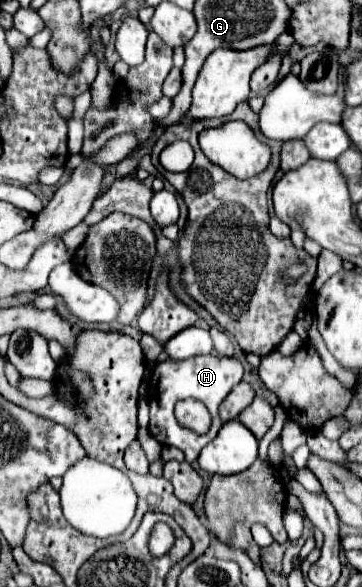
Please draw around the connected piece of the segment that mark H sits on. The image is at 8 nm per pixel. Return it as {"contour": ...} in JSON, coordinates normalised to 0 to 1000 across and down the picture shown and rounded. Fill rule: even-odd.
{"contour":[[[586,603],[569,606],[541,606],[541,610],[519,610],[519,613],[453,613],[442,617],[414,641],[414,658],[425,664],[425,675],[409,675],[409,692],[414,692],[414,739],[459,760],[481,760],[497,763],[514,777],[519,787],[536,787],[547,780],[547,770],[591,750],[591,743],[602,739],[613,716],[602,709],[602,692],[608,685],[635,671],[635,664],[669,647],[674,627],[652,610],[602,610]],[[514,678],[536,678],[564,685],[564,692],[575,695],[575,702],[586,705],[586,729],[547,743],[530,733],[508,733],[481,709],[481,692],[492,681],[514,681]]]}

